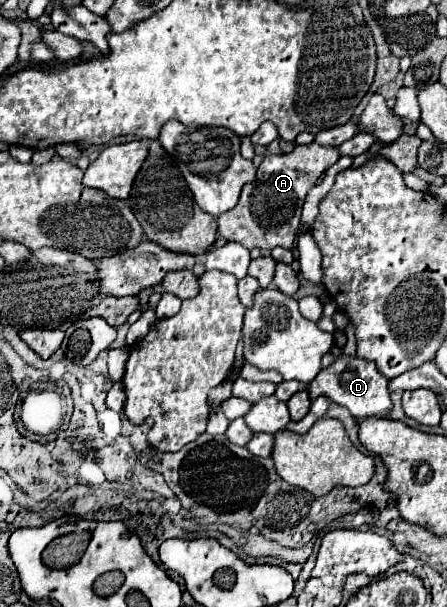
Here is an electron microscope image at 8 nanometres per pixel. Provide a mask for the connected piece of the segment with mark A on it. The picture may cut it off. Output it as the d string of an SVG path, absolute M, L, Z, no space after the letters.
M319 143L297 145L287 155L265 155L257 169L257 181L243 187L239 203L217 217L219 237L227 241L241 243L247 249L259 247L271 251L273 247L293 249L295 233L301 223L301 207L307 191L317 183L317 179L339 159L339 149Z

